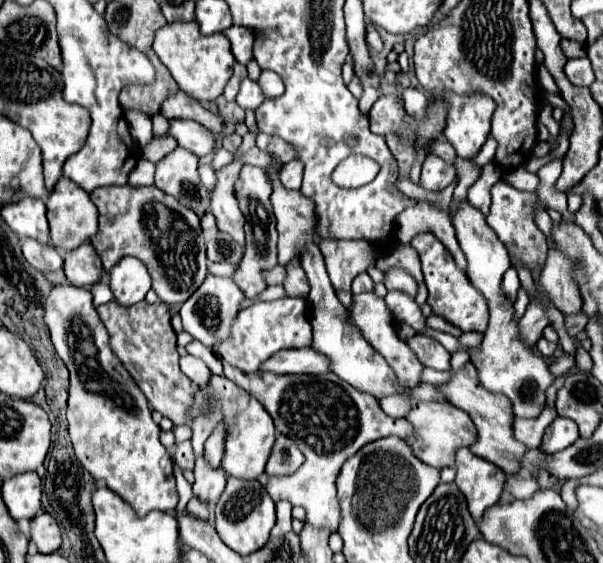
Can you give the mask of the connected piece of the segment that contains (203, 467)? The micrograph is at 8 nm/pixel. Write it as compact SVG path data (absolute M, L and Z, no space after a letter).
M204 454L196 458L196 466L194 466L194 494L202 500L206 500L210 506L214 506L226 486L226 474L222 468L212 468Z

